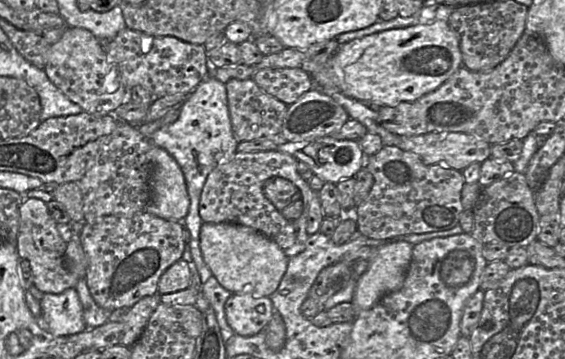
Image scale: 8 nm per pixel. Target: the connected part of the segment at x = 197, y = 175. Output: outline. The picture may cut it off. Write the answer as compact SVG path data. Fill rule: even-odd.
M208 76L189 94L181 107L178 119L155 131L151 136L151 142L172 155L184 174L190 206L183 219L183 226L191 234L191 253L203 283L202 296L214 309L222 338L226 343L235 335L225 315L225 303L233 294L218 282L203 258L200 248L200 230L203 221L199 215L200 196L208 174L217 165L228 161L237 152L239 144L232 130L225 83Z

